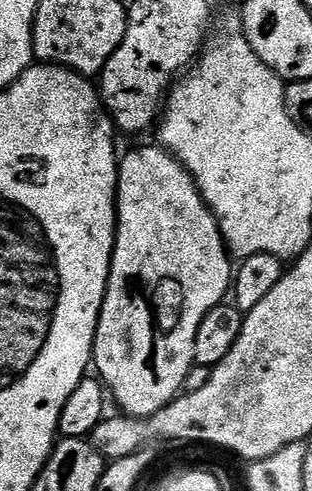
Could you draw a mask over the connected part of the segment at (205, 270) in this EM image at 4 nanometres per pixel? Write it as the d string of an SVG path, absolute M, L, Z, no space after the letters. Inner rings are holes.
M138 147L127 155L121 156L118 164L118 198L116 200L116 234L114 237L114 256L110 259L110 276L106 282L106 296L102 302L102 312L98 318L98 328L94 338L94 353L92 356L93 370L100 376L109 394L119 403L121 410L136 419L148 419L152 413L164 409L172 400L177 399L186 386L186 378L194 367L194 346L196 333L200 329L200 321L208 317L212 309L219 307L232 291L232 256L227 248L226 240L222 238L222 230L218 218L210 212L210 206L198 192L194 179L186 167L175 159L165 147Z

